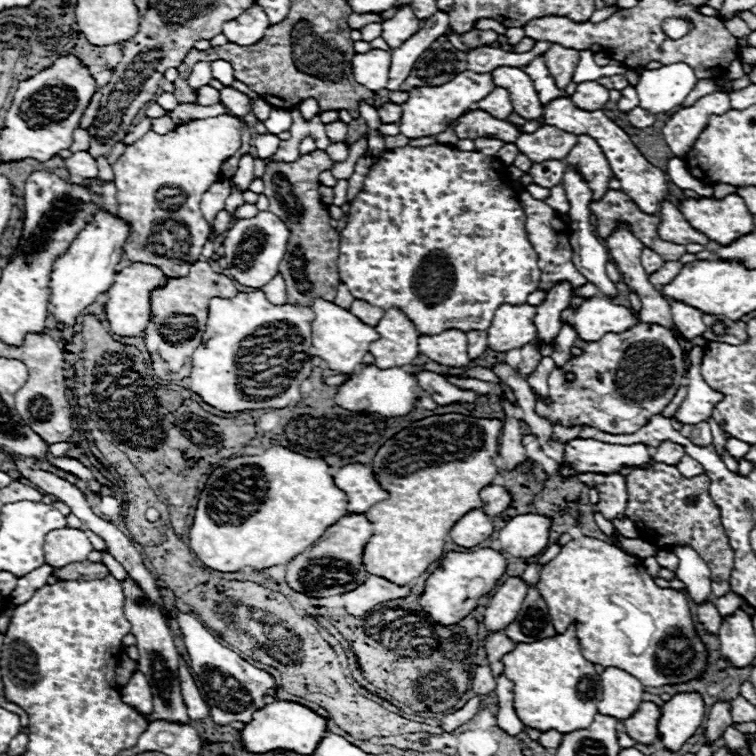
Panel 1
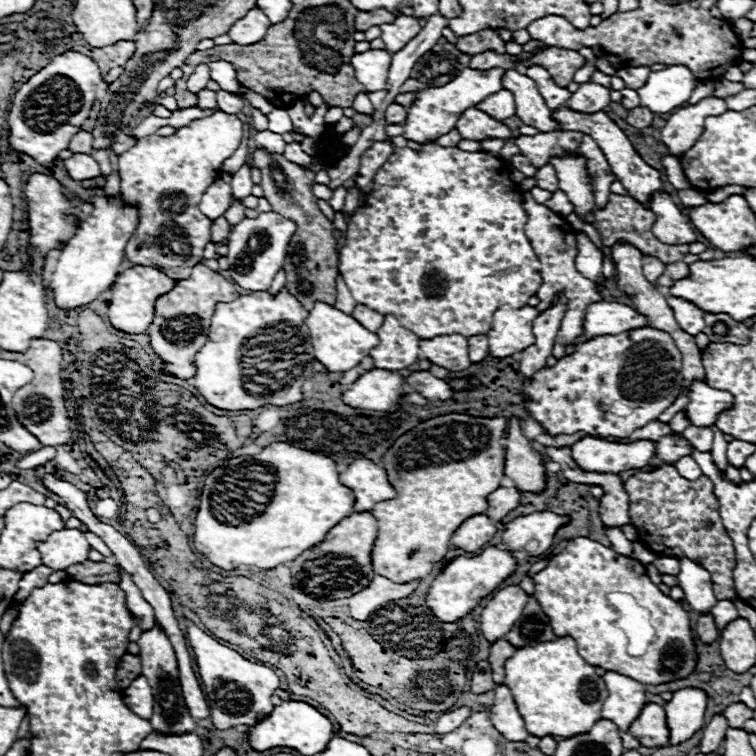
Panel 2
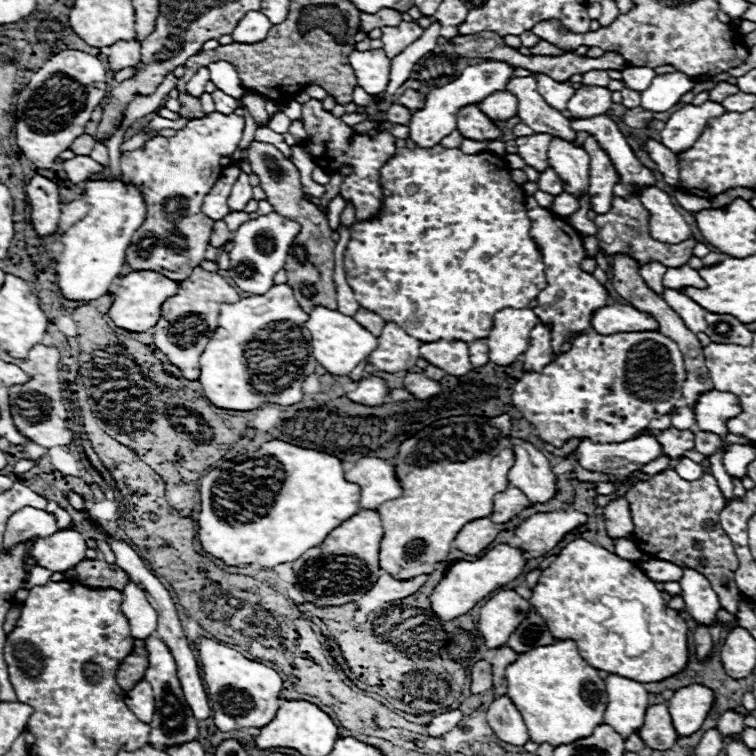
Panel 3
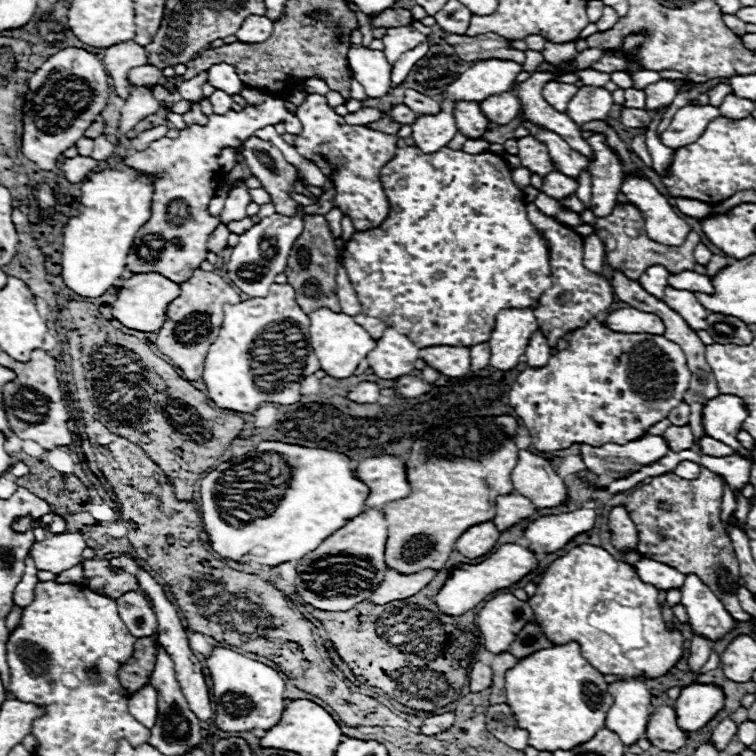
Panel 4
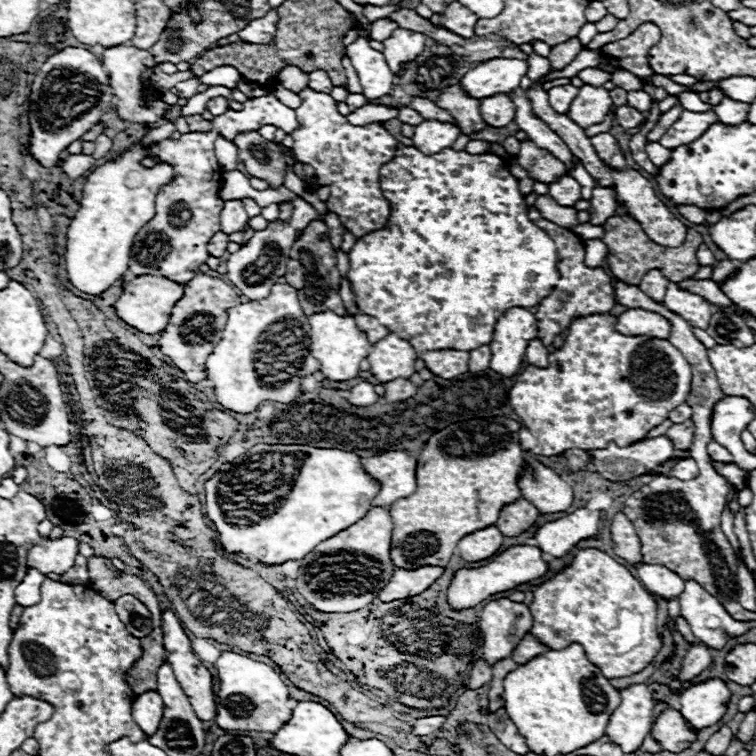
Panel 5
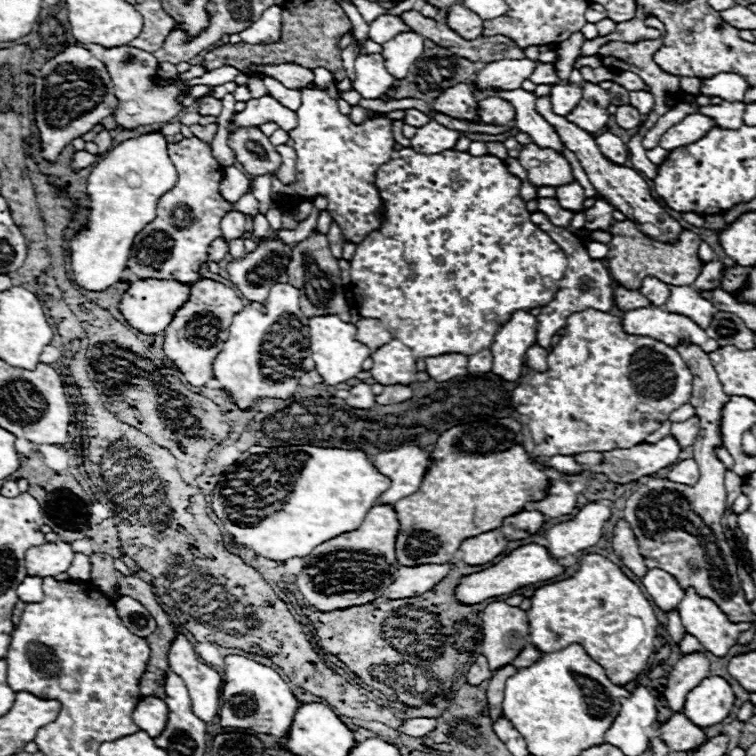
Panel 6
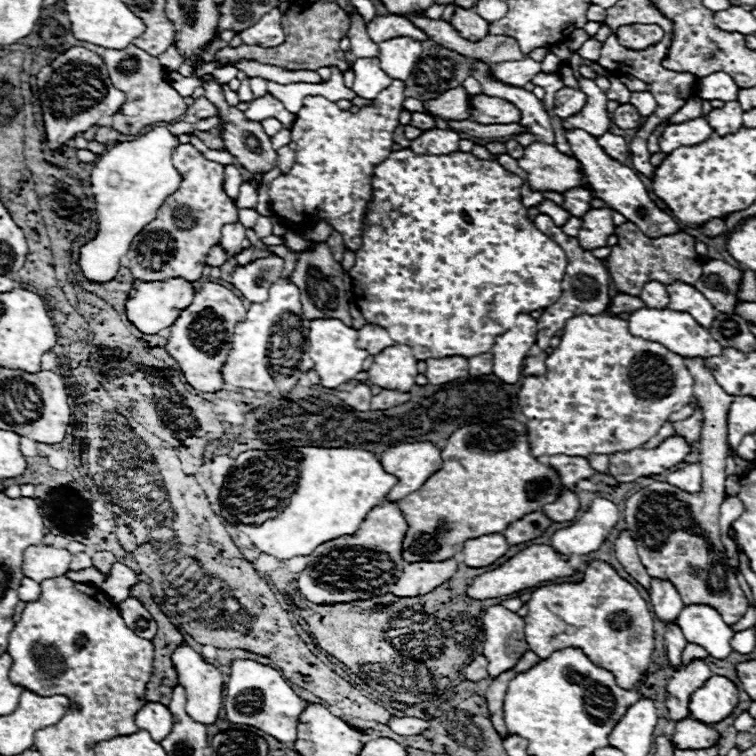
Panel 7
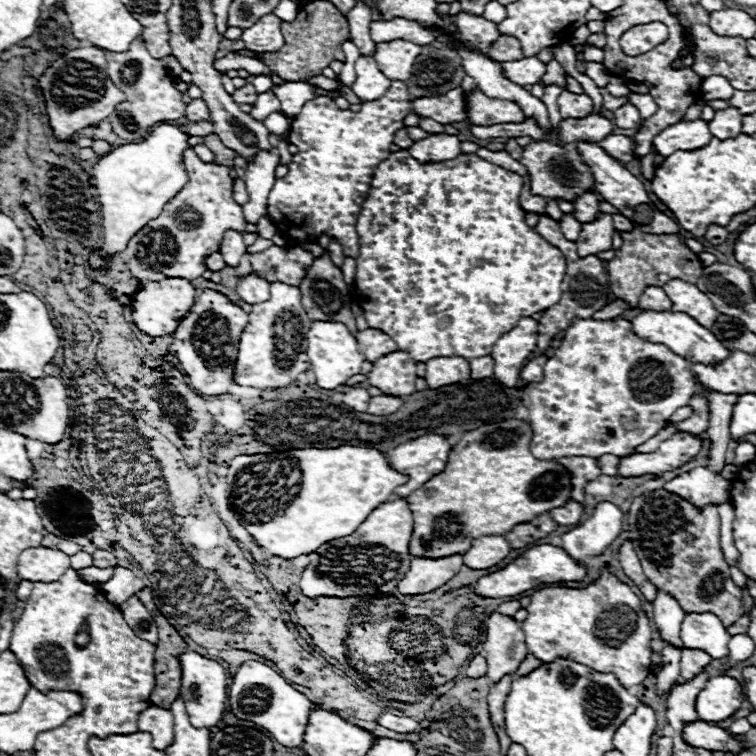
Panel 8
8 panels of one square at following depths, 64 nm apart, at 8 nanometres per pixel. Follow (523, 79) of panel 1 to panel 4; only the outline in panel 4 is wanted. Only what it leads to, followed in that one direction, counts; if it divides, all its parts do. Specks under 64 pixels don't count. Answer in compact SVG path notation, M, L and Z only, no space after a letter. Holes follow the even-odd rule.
M536 72L532 74L528 80L524 82L516 82L512 88L516 88L518 92L518 100L522 104L522 114L528 122L548 128L552 132L556 132L558 136L562 136L574 150L578 150L580 154L588 156L592 160L592 150L588 146L588 142L580 136L582 132L578 130L578 126L574 124L574 120L558 110L554 110L544 98L542 98L542 86L552 80L554 74L550 72Z

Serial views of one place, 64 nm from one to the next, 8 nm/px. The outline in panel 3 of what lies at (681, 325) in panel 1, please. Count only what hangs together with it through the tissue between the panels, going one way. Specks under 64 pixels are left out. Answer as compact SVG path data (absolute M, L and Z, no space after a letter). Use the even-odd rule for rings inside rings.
M666 288L662 292L662 296L668 302L668 306L684 320L684 326L688 330L692 330L692 332L704 332L706 330L706 320L704 320L706 310L700 308L694 300L690 300L688 296L684 296L676 290L670 290L670 288Z

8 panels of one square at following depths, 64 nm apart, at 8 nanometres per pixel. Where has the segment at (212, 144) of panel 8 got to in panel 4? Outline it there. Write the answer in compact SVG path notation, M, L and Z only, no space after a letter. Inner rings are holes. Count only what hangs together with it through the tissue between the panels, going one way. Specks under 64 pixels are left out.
M192 104L190 110L186 114L182 114L182 118L184 118L186 124L206 124L208 122L208 116L202 114L200 104Z

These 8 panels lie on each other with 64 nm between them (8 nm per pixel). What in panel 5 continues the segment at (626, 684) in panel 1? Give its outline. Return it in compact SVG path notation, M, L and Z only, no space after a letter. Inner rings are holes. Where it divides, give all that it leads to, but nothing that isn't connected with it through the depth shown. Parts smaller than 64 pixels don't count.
M632 684L620 690L620 706L608 720L608 736L626 752L636 752L650 734L654 722L654 698L646 684Z

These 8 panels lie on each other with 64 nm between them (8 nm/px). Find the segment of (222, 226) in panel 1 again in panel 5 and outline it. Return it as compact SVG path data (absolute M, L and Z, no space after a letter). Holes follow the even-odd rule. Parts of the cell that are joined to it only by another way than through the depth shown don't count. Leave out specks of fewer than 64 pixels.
M220 230L220 232L216 232L216 236L212 236L212 240L210 240L210 244L208 244L208 252L210 252L212 256L216 256L216 258L222 258L224 252L226 252L228 242L230 242L228 236Z

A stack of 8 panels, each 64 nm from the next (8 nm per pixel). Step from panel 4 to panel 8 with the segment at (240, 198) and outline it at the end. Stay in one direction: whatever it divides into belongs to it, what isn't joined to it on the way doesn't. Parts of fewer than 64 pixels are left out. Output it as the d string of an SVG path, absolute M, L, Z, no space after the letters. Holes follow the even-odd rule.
M228 230L228 232L224 234L224 240L222 240L222 244L220 244L220 252L222 252L224 262L226 262L228 266L238 266L242 254L246 252L246 246L244 246L242 238L244 238L244 234L232 232L232 230Z

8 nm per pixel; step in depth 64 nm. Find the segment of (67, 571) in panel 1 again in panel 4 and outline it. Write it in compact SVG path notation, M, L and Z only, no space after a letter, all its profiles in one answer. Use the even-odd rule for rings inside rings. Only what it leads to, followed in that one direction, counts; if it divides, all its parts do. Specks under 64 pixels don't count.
M84 560L84 584L92 590L100 590L100 594L110 598L120 598L124 592L140 586L136 584L136 578L120 568L114 568L108 560Z

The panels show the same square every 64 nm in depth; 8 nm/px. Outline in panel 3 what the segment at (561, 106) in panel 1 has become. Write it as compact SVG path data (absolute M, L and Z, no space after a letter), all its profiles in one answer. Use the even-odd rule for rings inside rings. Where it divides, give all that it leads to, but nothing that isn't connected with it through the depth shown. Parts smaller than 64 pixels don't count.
M606 114L592 118L570 118L570 124L574 132L588 132L590 136L596 136L596 142L608 152L608 156L612 156L612 164L620 176L622 186L638 184L636 188L640 188L656 184L654 172L636 158L616 122L612 122Z

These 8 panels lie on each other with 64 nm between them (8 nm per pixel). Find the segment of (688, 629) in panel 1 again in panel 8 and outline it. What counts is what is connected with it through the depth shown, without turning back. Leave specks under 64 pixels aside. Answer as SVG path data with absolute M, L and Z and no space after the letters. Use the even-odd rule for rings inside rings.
M606 568L584 588L540 588L530 596L528 618L522 622L526 648L542 662L556 656L572 658L598 672L612 672L624 688L640 684L650 670L652 626L642 608L640 596L630 586L612 576ZM616 642L616 644L608 644Z

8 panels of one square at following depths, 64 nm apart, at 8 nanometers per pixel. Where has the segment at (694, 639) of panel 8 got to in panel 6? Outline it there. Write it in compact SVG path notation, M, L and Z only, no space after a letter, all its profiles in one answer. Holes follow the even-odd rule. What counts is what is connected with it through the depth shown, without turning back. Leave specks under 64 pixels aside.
M694 588L686 590L684 600L678 604L678 612L682 626L716 656L726 656L728 648L736 644L740 632L750 630L753 625L753 622L730 622L718 604L698 596Z

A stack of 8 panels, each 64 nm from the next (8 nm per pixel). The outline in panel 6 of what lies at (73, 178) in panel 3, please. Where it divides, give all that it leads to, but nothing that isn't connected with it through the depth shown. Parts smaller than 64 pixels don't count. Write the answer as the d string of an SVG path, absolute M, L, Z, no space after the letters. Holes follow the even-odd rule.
M80 150L72 156L72 170L82 170L82 168L88 168L96 162L98 162L98 158L94 154L88 154L86 150Z

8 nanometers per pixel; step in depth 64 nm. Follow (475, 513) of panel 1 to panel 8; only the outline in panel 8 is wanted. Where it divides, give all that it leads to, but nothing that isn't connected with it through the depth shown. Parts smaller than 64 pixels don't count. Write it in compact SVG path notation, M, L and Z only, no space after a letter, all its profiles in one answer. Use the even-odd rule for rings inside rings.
M480 536L472 540L468 552L464 552L464 564L474 570L484 570L496 566L502 558L506 558L510 546L504 536Z

